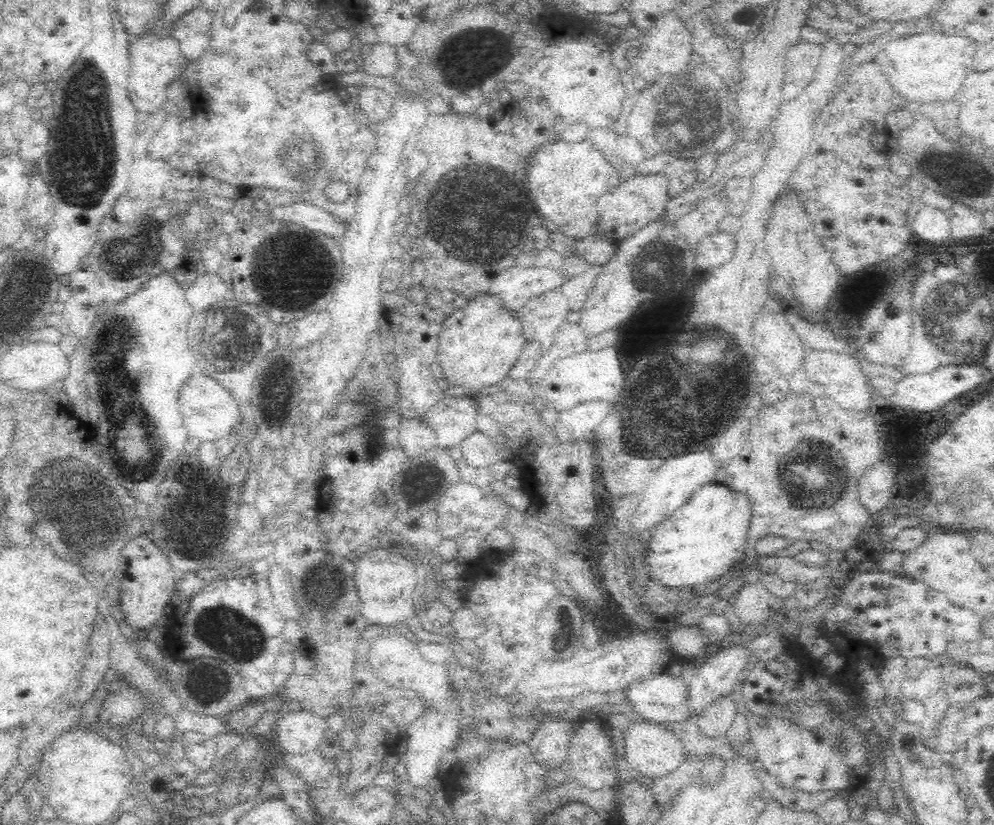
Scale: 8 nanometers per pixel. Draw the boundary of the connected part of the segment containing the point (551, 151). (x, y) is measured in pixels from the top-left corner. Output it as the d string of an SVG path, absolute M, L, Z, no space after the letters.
M586 140L568 144L568 142L556 142L542 146L536 156L530 157L530 166L525 170L525 186L530 192L530 203L538 208L542 218L548 218L556 224L560 232L572 238L584 238L592 232L598 210L596 210L596 200L616 182L618 186L618 174L614 180L612 168L606 170L610 164L606 158L590 146Z

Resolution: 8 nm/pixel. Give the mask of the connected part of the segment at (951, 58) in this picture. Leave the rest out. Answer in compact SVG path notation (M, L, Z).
M920 32L908 38L888 42L876 56L888 82L908 100L952 100L962 86L964 76L972 70L974 42L964 36L944 36L938 32Z

